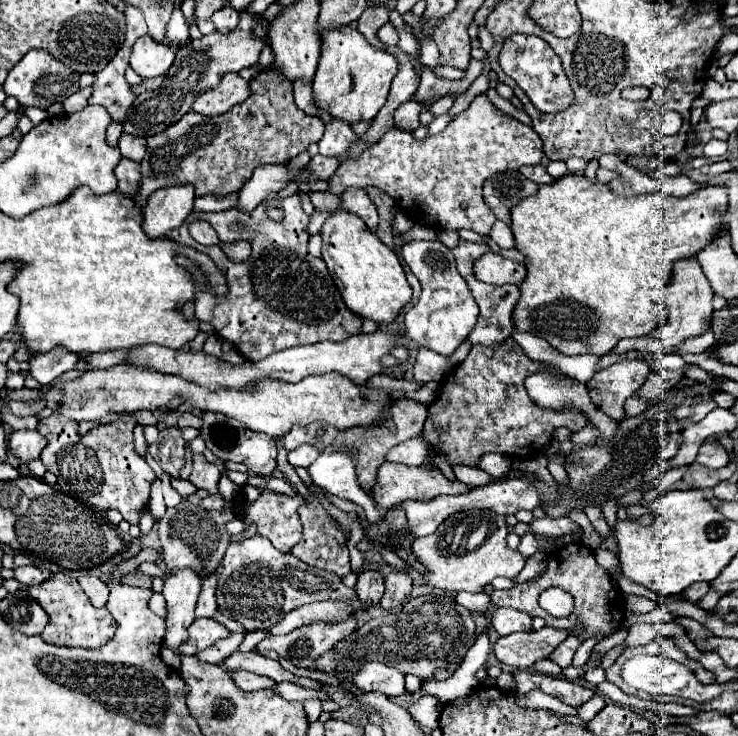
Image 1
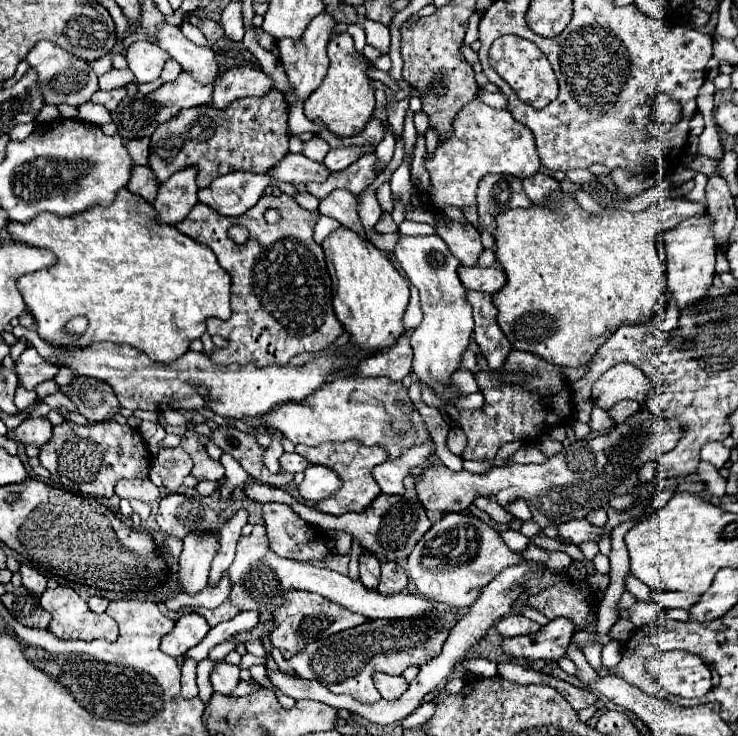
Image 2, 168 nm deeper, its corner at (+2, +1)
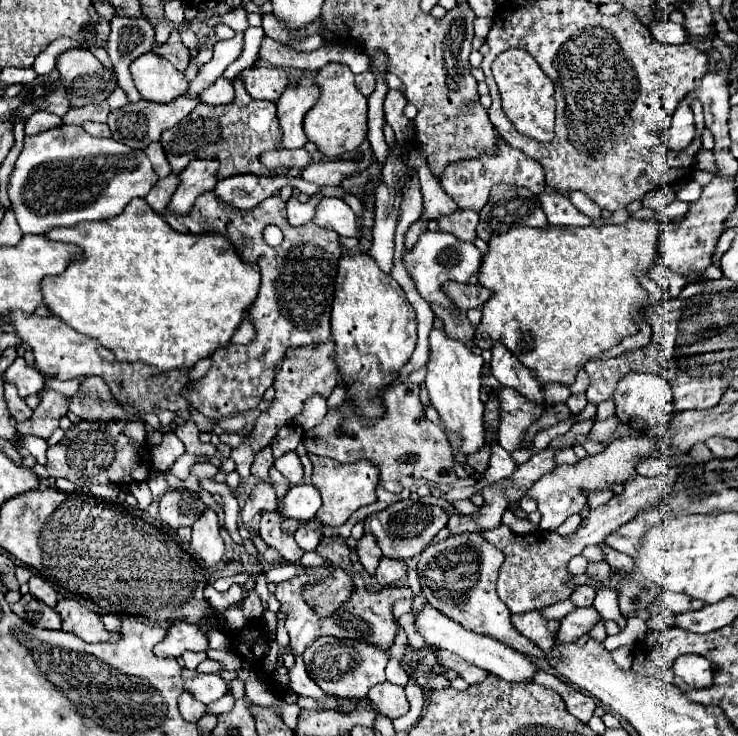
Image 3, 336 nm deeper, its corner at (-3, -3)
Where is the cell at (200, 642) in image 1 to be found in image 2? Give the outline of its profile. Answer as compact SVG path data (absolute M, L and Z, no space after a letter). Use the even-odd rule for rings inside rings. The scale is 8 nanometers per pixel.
M197 613L183 615L179 623L175 623L175 629L161 639L161 649L171 657L185 655L191 647L195 647L209 633L209 629L211 627L205 621L205 617Z

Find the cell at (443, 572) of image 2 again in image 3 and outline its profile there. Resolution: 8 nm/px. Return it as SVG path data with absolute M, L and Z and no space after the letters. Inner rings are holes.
M464 533L448 537L442 543L428 545L418 561L420 587L428 599L428 603L444 613L450 619L456 619L464 629L488 635L518 653L530 657L542 657L542 649L534 645L530 639L522 637L510 621L508 607L496 595L496 579L498 569L504 561L504 553L492 547L480 533Z

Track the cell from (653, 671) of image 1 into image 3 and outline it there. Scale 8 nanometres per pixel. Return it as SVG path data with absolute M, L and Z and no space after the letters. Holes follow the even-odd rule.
M684 655L676 659L674 671L692 687L708 687L708 683L712 683L712 667L708 659L700 655Z

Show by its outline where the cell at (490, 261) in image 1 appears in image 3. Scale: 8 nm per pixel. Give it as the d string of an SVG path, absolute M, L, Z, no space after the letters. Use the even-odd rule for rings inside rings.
M446 283L442 291L448 295L452 305L458 307L460 311L482 307L484 301L488 301L492 295L492 291L480 285L466 285L466 283Z

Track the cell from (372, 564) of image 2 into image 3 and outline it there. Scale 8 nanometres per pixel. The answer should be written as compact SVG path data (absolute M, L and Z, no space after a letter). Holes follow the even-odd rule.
M364 533L360 539L358 539L358 547L356 547L356 553L360 557L360 563L364 565L364 569L372 575L378 567L378 561L382 557L382 551L374 539L374 535L370 533Z

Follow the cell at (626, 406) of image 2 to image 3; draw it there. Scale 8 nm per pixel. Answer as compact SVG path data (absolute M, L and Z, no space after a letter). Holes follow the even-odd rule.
M610 417L606 421L596 421L590 431L590 439L598 441L598 443L606 443L618 425L620 425L620 419L616 419L616 417Z

